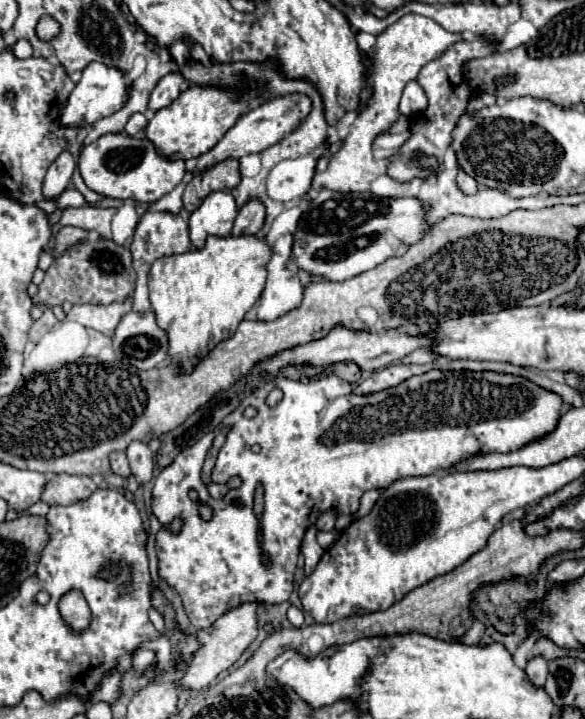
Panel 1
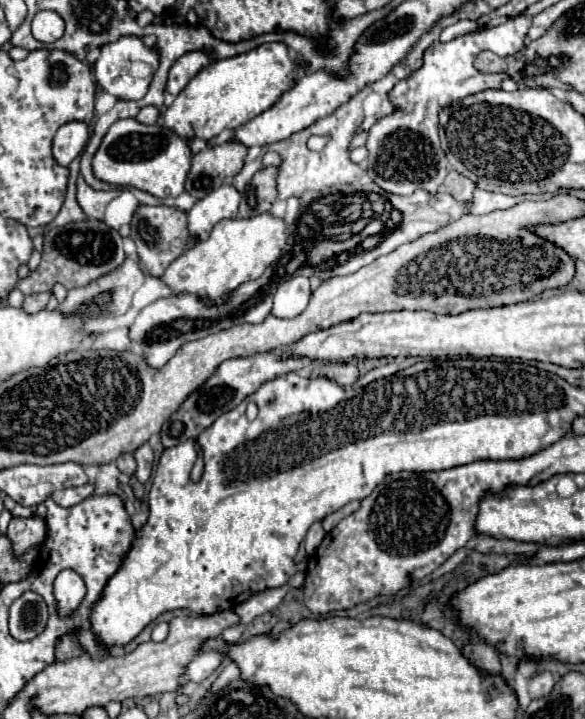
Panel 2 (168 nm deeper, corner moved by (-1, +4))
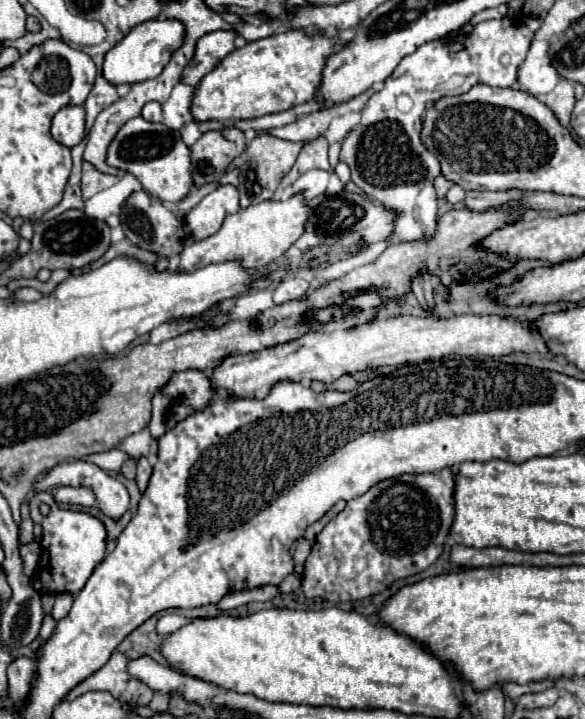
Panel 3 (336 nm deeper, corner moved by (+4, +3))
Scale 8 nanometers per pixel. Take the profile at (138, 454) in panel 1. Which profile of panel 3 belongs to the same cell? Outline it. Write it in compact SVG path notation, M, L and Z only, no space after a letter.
M141 456L137 460L137 478L135 478L135 482L137 482L137 486L139 486L141 492L147 488L149 478L151 478L151 464L149 464L149 460L145 456Z

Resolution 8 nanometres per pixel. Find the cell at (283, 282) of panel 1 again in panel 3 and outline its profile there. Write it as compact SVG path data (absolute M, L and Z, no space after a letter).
M293 276L293 278L285 278L285 282L281 282L273 294L273 302L279 306L279 304L285 304L289 300L297 300L301 296L305 296L309 284L307 280L299 278L299 276Z

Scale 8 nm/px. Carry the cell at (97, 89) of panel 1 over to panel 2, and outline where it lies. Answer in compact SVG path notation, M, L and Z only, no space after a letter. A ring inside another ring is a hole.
M128 35L128 37L120 37L118 41L108 43L108 45L102 47L102 53L100 53L98 61L96 61L96 75L94 75L94 77L96 77L96 83L98 83L104 91L116 95L118 99L136 101L136 99L142 99L142 97L146 95L146 89L148 89L148 85L150 85L150 81L152 81L158 65L160 65L158 47L148 47L142 37L132 37L132 35ZM136 61L148 65L148 77L134 77L134 75L132 75L132 65L134 65Z

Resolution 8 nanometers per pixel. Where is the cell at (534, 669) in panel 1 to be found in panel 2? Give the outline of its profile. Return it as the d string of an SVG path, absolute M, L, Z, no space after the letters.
M544 671L544 673L540 673L540 675L536 675L536 677L530 679L530 697L532 699L548 697L552 687L554 687L554 677L552 677L552 673Z

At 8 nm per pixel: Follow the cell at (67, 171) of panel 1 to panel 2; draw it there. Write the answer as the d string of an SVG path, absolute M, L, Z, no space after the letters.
M84 121L64 123L54 135L54 157L60 165L70 165L88 141L88 125Z

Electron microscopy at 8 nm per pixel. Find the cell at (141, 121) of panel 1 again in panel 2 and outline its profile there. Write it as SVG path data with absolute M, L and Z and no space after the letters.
M150 105L150 107L144 107L144 109L138 113L136 119L138 119L140 123L158 123L160 117L162 117L162 111L160 111L158 107Z

